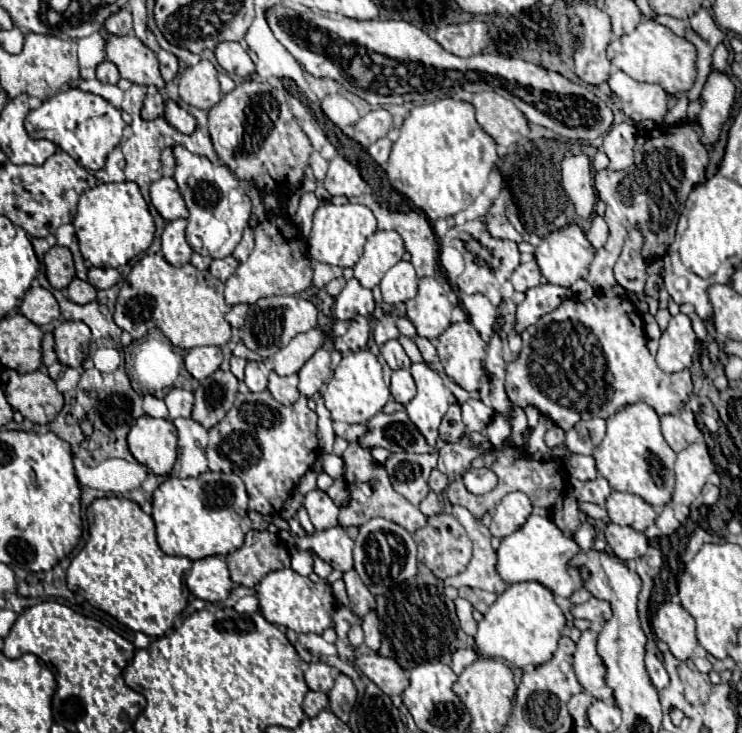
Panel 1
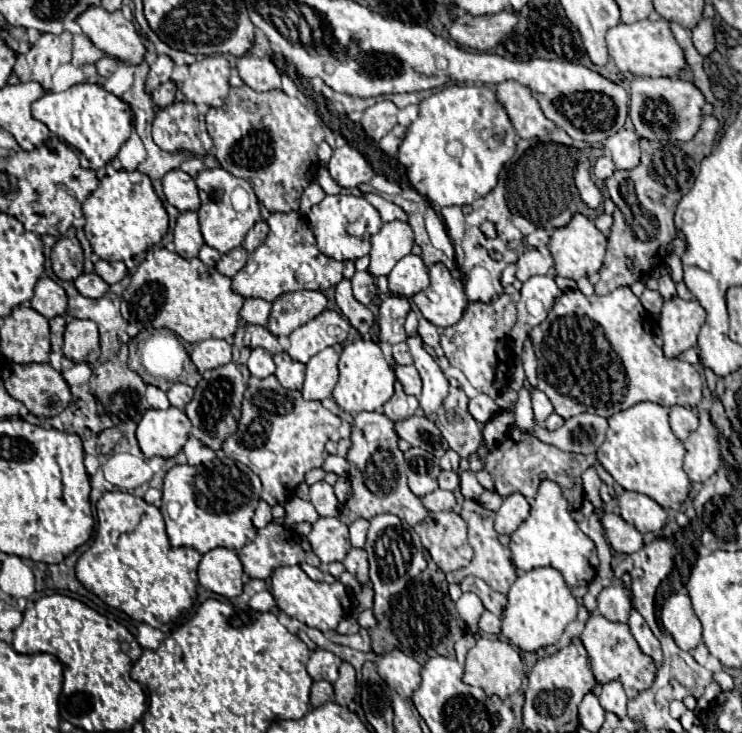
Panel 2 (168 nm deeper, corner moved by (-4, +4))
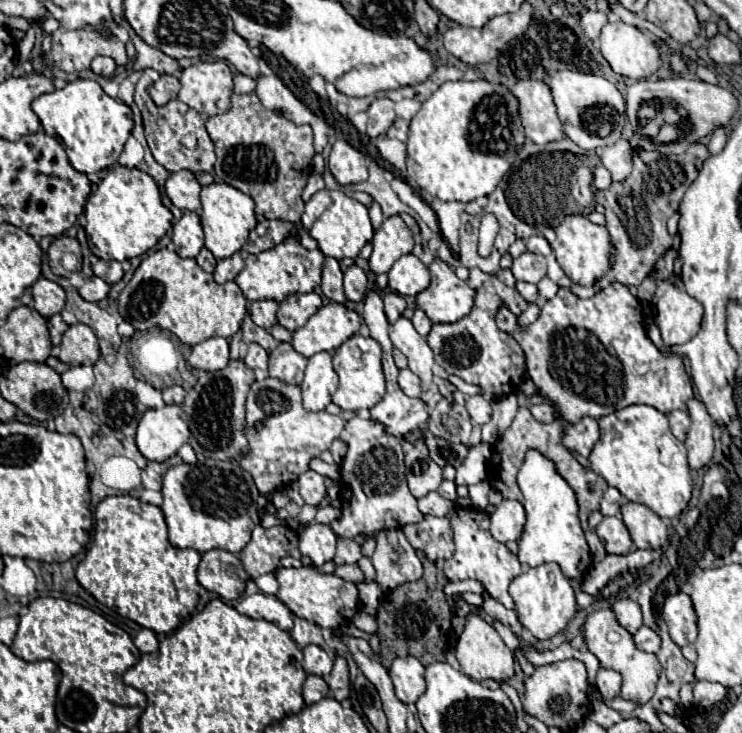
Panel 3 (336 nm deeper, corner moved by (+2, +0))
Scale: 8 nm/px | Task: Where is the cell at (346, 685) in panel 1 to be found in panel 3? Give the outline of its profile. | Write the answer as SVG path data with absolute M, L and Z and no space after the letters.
M343 657L335 659L335 665L333 665L333 671L329 677L329 689L337 701L343 701L345 697L349 697L349 689L351 689L349 669L347 669L347 661Z

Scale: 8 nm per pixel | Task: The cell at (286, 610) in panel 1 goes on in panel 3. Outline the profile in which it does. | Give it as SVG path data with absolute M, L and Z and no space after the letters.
M303 565L299 569L295 567L281 567L277 569L277 581L279 581L279 591L277 597L297 615L303 617L319 627L327 629L337 629L341 625L351 623L353 615L359 611L359 591L355 583L347 583L335 575L323 573L315 565Z

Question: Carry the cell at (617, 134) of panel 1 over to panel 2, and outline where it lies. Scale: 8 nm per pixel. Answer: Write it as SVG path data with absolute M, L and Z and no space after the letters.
M623 129L617 131L615 135L607 137L603 141L605 151L611 155L615 161L617 169L633 169L639 165L639 137L633 129Z

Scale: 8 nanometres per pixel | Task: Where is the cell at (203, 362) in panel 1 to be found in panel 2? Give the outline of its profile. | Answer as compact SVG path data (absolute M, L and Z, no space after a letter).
M207 339L193 347L191 361L199 369L199 373L207 369L217 369L231 361L231 345L221 339Z

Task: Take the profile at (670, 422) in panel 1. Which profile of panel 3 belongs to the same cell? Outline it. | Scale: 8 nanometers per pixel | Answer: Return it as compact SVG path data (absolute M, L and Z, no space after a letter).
M671 411L667 415L669 419L669 425L671 425L671 433L679 439L679 441L685 441L685 435L689 431L689 425L691 425L691 419L689 419L689 413L687 411Z

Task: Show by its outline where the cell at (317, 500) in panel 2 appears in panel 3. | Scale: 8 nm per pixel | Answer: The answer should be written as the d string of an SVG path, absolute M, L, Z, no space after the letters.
M305 471L299 475L297 479L299 485L299 493L305 499L305 503L309 505L319 505L325 499L325 483L323 483L323 475L315 473L315 471Z

